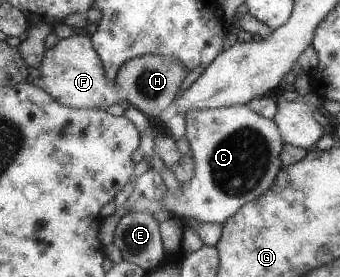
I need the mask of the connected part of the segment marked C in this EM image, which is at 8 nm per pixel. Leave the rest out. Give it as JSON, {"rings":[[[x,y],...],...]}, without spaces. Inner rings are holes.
{"rings":[[[232,105],[219,109],[189,109],[184,113],[187,121],[186,139],[190,144],[190,153],[195,159],[195,177],[189,183],[182,183],[179,193],[167,191],[167,197],[161,201],[170,216],[179,219],[199,219],[201,222],[225,223],[253,199],[259,199],[265,191],[269,191],[284,167],[281,151],[286,141],[281,135],[279,125],[274,119],[261,117],[251,107]]]}

